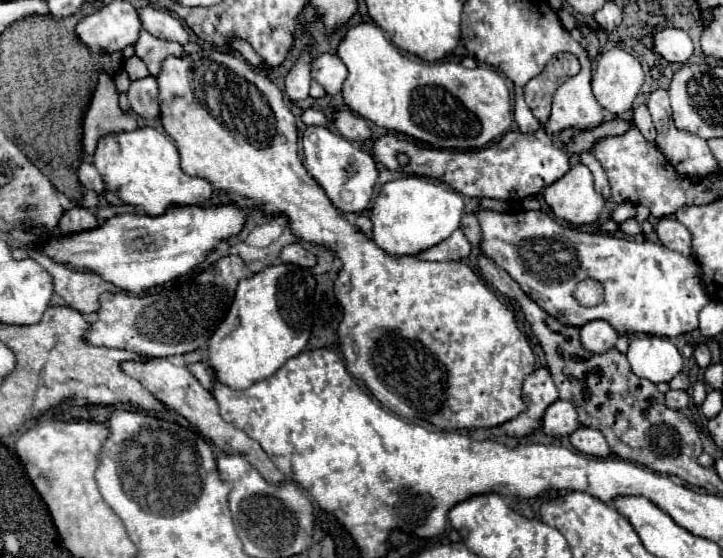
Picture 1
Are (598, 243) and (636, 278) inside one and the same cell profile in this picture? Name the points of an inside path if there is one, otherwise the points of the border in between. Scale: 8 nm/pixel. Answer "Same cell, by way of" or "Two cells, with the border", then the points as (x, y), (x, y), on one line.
Same cell, by way of (626, 262), (625, 280), (637, 284)

